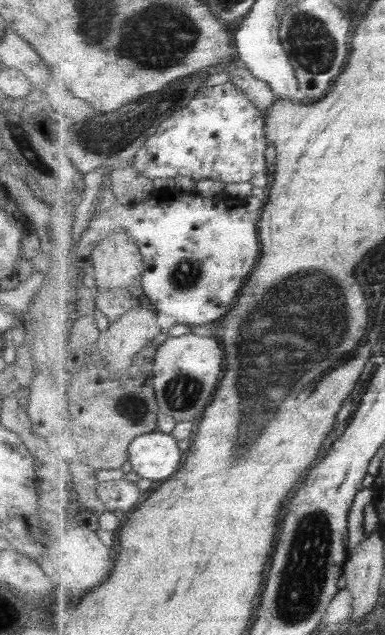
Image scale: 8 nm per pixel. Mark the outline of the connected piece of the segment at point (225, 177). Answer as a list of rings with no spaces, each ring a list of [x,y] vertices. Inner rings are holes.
[[[228,83],[224,85],[218,85],[218,87],[200,87],[196,97],[184,107],[184,109],[176,111],[173,113],[166,121],[163,121],[157,128],[157,132],[137,151],[136,159],[130,163],[144,175],[144,177],[149,177],[150,179],[158,178],[175,178],[178,176],[189,177],[195,180],[199,179],[213,179],[214,181],[221,181],[225,183],[240,183],[248,182],[252,177],[256,177],[260,172],[266,171],[266,149],[268,149],[269,139],[266,134],[267,122],[265,116],[260,113],[259,108],[250,107],[250,101],[246,97],[232,97],[232,89],[228,89]]]

